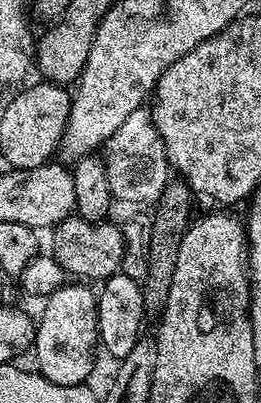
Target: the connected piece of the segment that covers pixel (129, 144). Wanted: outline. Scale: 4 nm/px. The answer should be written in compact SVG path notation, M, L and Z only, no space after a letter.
M150 109L135 110L117 132L105 144L105 161L109 188L112 199L123 202L148 202L154 204L159 201L161 192L169 181L169 167L167 153L163 147L161 136L151 122Z

